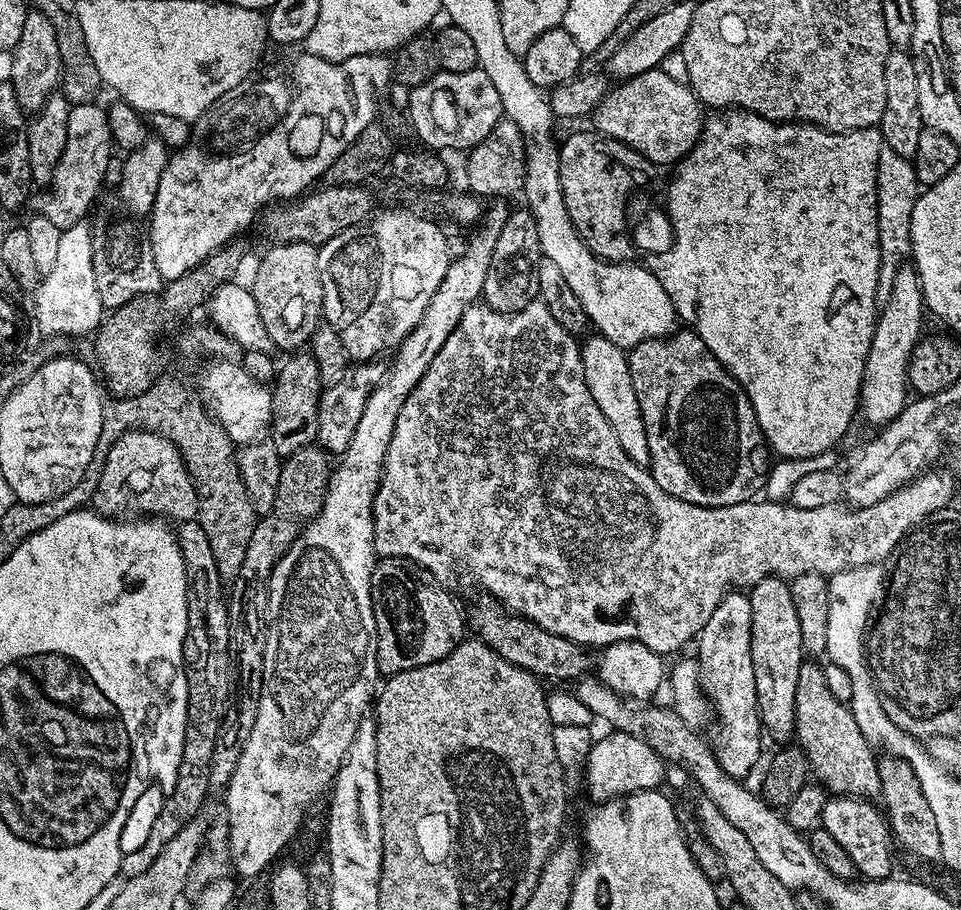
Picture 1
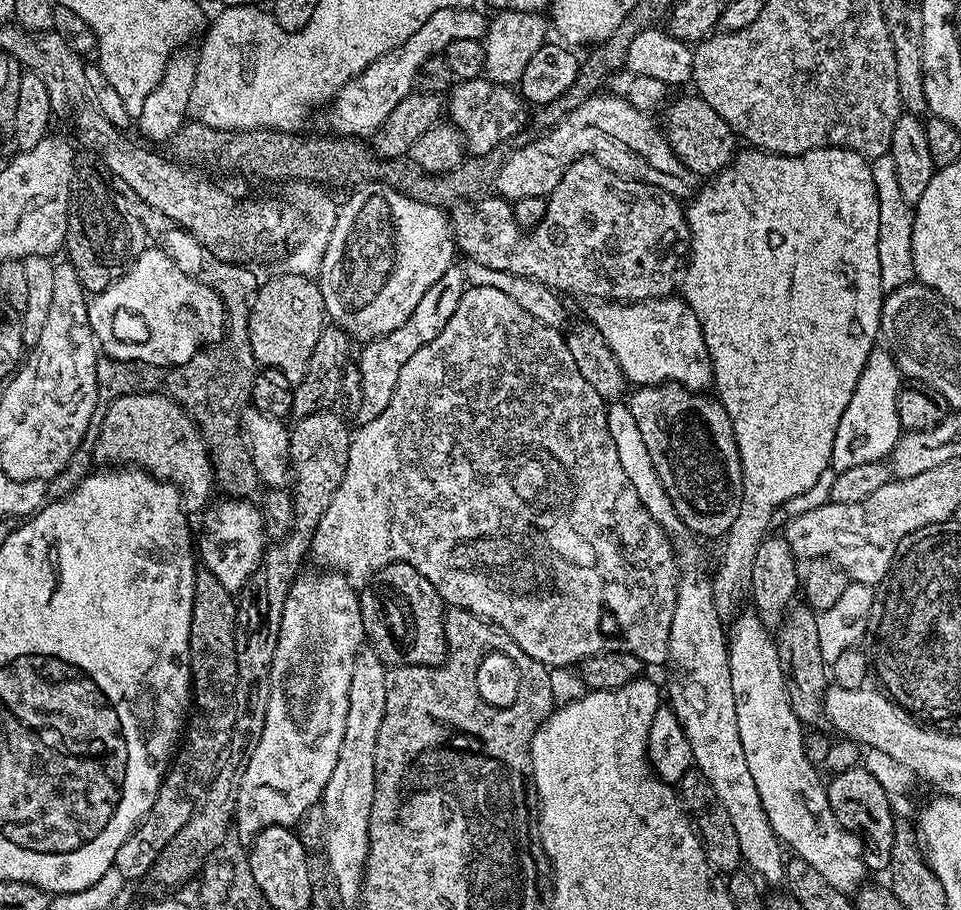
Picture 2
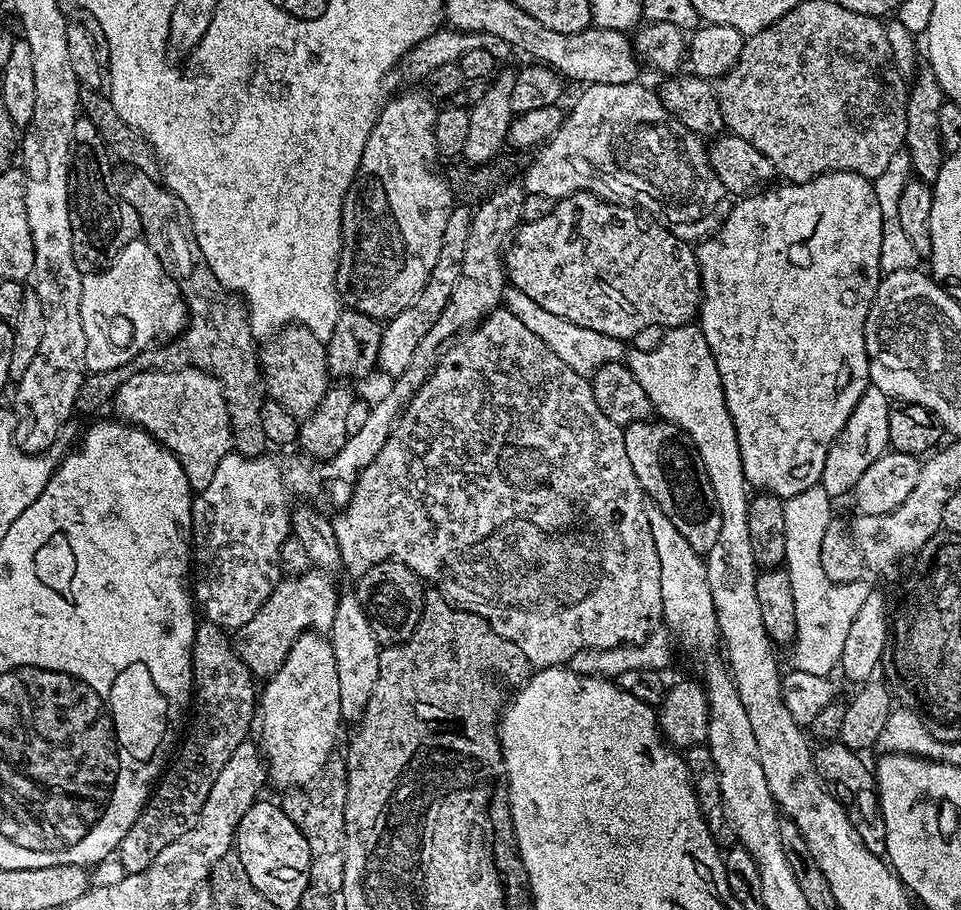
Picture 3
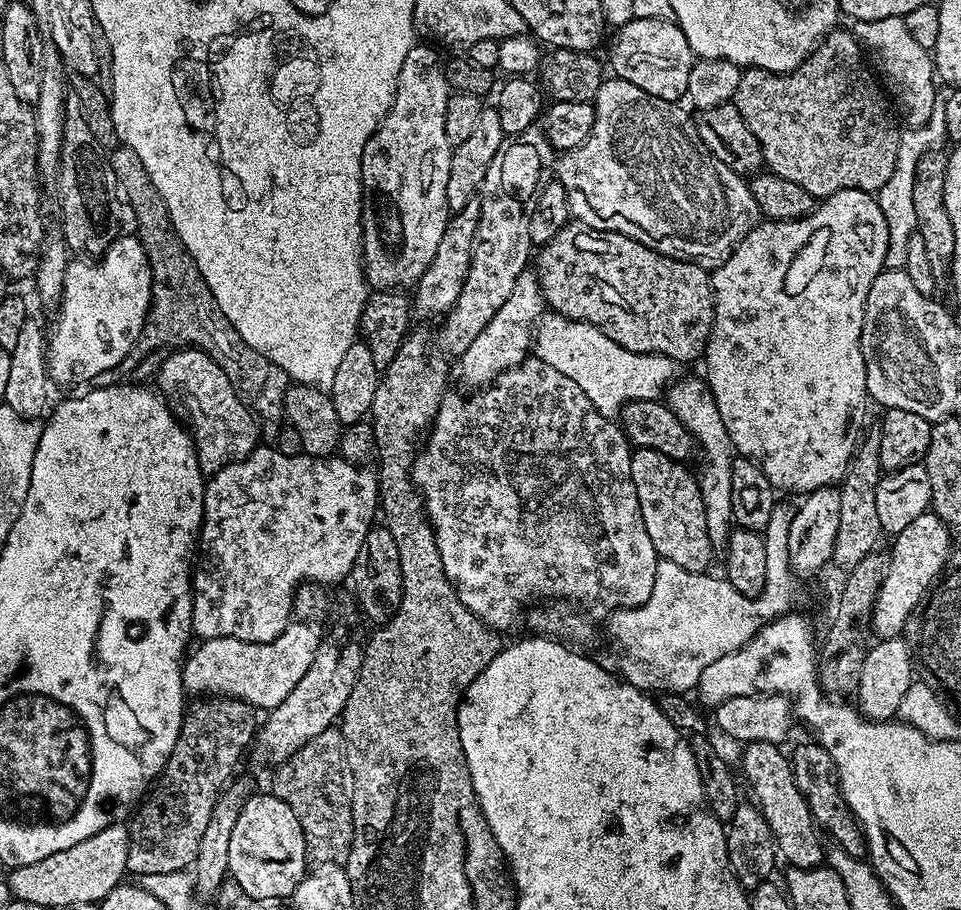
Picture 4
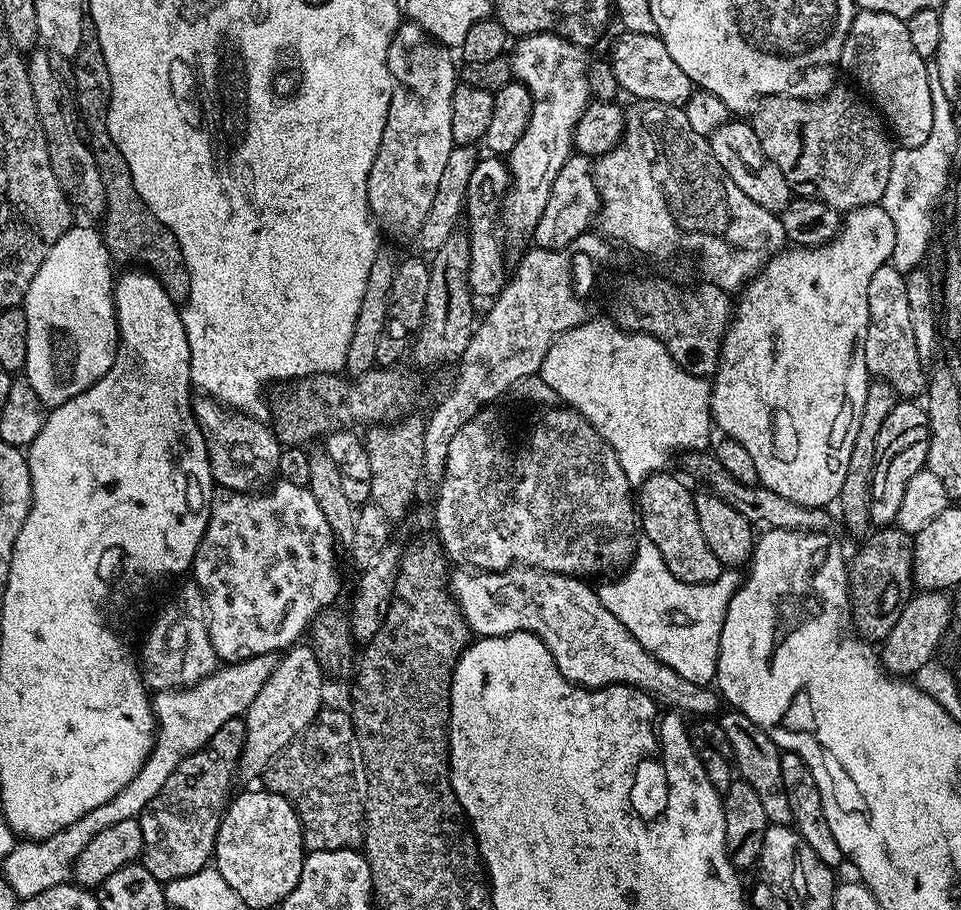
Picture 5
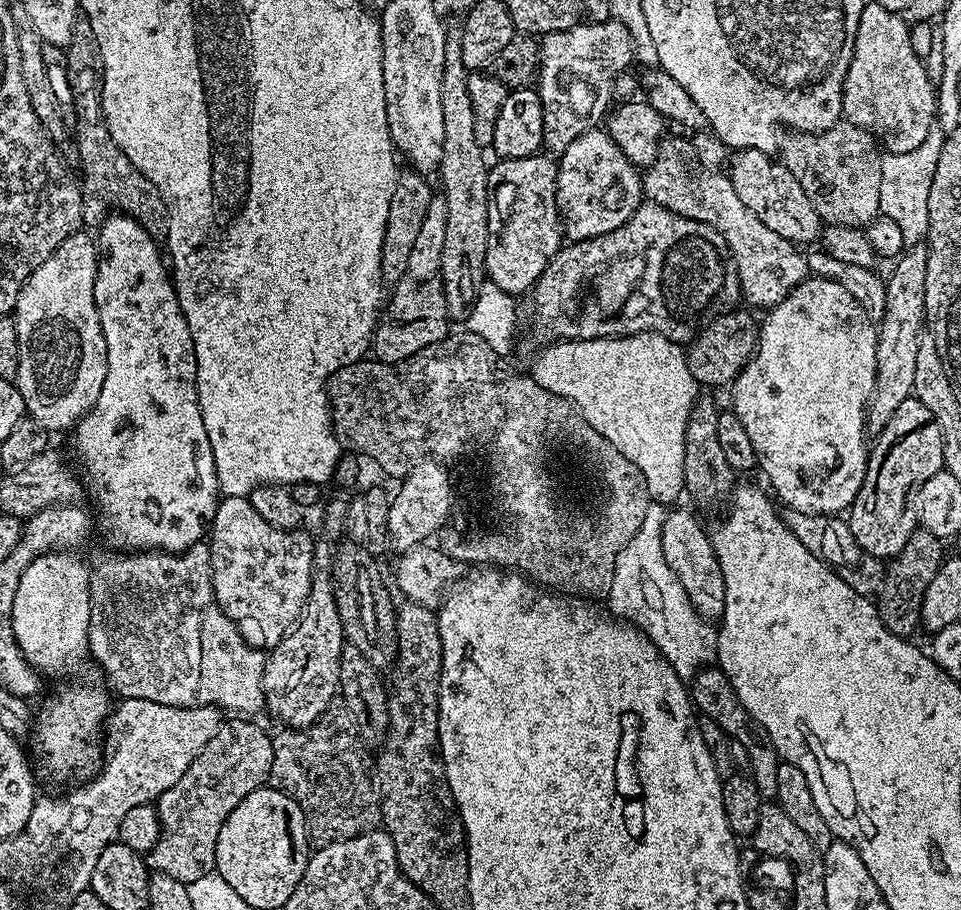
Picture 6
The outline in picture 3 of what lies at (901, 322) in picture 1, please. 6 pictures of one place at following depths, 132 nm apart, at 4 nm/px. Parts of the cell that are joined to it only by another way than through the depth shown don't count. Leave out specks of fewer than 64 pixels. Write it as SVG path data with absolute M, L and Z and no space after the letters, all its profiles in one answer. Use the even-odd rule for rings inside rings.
M869 386L862 394L862 398L858 398L858 406L854 406L850 418L846 418L846 426L842 426L838 438L830 446L826 454L823 476L836 476L838 486L842 486L842 493L851 493L856 487L858 478L866 474L866 466L870 466L870 462L874 462L884 452L889 451L889 434L890 399L882 390Z

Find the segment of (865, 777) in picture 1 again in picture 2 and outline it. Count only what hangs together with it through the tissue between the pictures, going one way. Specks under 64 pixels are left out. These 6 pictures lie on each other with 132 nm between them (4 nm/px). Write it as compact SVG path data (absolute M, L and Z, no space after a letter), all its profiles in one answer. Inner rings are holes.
M796 602L784 613L784 622L775 633L776 649L786 665L786 687L790 706L801 725L816 726L824 716L824 693L830 687L830 668L822 658L822 645L818 643L817 613L807 603Z

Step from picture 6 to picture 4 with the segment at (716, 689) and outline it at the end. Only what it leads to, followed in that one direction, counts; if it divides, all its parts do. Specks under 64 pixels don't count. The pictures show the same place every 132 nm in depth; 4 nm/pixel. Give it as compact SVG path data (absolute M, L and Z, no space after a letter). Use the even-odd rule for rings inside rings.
M753 740L745 748L748 749L740 760L740 766L752 787L751 799L770 826L777 853L783 859L785 856L793 868L821 867L826 860L826 848L820 845L820 836L816 833L818 825L812 819L812 811L802 790L798 790L796 785L791 759L783 752L780 744Z

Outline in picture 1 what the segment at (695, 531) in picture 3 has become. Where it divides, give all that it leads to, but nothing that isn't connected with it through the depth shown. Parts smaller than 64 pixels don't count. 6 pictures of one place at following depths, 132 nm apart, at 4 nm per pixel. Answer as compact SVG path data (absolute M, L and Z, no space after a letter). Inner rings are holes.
M677 330L663 340L647 340L634 346L627 357L634 394L638 394L646 426L646 442L650 446L647 467L654 482L666 494L694 506L721 508L753 499L768 480L770 449L742 386L710 354L700 335L691 330Z

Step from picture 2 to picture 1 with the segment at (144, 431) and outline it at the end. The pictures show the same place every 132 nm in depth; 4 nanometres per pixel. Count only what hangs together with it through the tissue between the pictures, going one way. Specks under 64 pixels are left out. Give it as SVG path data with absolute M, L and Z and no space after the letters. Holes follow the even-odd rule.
M133 430L107 445L105 452L108 453L103 453L104 465L91 503L100 515L124 518L129 514L139 514L168 522L196 519L199 495L174 442L156 432Z

